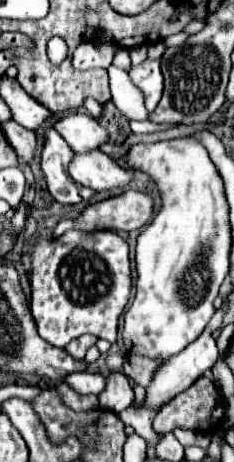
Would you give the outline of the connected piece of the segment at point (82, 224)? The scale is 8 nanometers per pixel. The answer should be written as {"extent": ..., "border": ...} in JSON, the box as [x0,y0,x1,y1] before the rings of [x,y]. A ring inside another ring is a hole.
{"extent":[54,190,154,238],"border":[[[126,190],[120,196],[112,196],[108,200],[96,202],[84,208],[82,216],[76,220],[60,220],[54,228],[54,238],[62,236],[70,228],[80,230],[138,230],[142,228],[154,212],[154,200],[146,192]]]}

